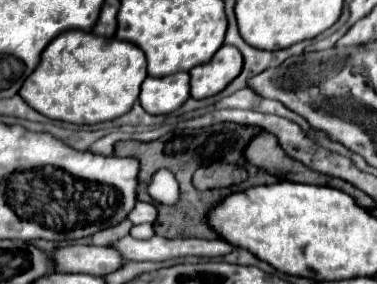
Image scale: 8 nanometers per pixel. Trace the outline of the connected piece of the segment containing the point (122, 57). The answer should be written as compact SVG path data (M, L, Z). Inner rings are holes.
M66 30L46 46L38 68L26 78L26 84L22 84L20 96L26 100L26 104L52 120L70 124L100 124L120 118L132 108L146 76L146 56L136 44L122 42L118 38L94 36L92 32L84 30Z

